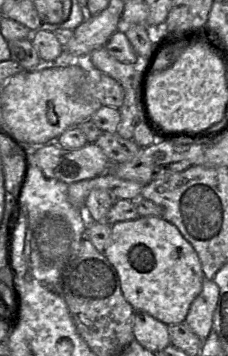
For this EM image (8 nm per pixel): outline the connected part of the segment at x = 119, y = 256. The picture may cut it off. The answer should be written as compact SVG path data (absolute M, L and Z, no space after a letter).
M162 217L117 222L111 226L109 245L103 254L115 268L122 294L135 311L144 311L167 326L185 321L192 302L202 290L205 277L196 251L176 226Z

